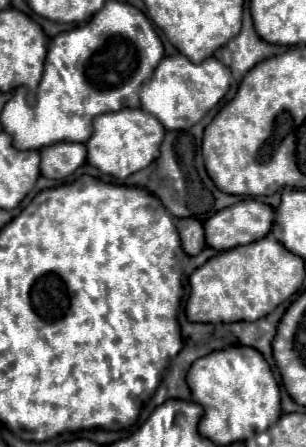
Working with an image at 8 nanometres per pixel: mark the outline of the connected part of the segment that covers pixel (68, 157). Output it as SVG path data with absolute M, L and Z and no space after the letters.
M60 142L40 150L40 172L46 178L66 178L78 170L86 160L86 148L78 142Z

